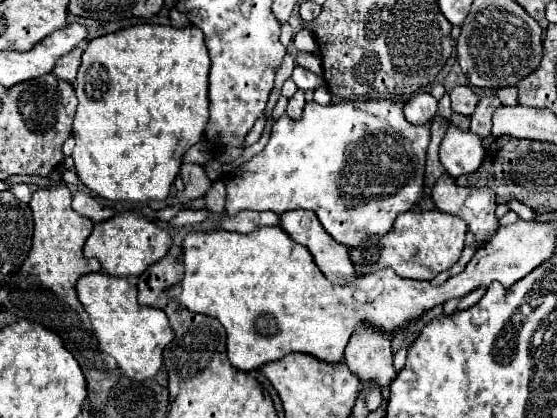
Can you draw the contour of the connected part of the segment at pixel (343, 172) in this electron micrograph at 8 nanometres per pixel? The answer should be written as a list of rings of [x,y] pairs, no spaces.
[[[357,100],[327,106],[307,102],[299,120],[291,120],[289,116],[277,118],[271,126],[267,146],[249,162],[231,170],[231,174],[225,174],[225,212],[233,216],[241,210],[271,210],[275,214],[297,208],[311,210],[317,214],[321,226],[333,240],[347,248],[355,248],[369,236],[387,234],[395,218],[411,210],[421,200],[427,144],[429,124],[409,124],[403,116],[403,102]]]

